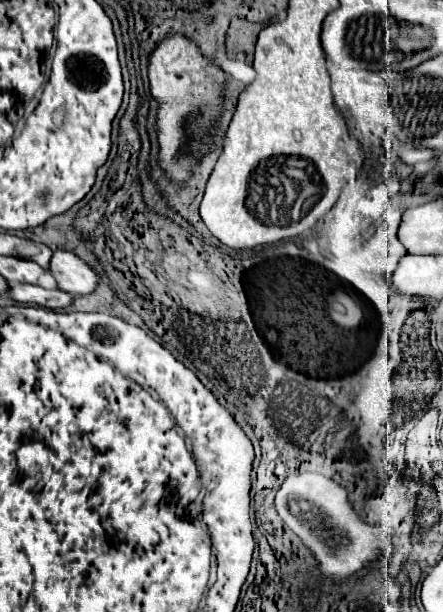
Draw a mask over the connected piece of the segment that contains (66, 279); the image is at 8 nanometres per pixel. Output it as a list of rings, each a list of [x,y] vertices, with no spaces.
[[[55,251],[51,257],[49,273],[55,277],[57,289],[73,295],[91,293],[99,281],[97,273],[71,251]]]

